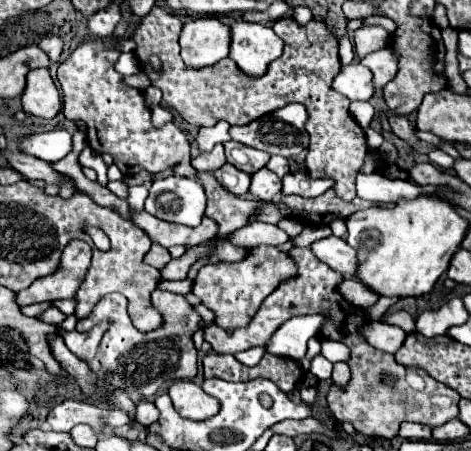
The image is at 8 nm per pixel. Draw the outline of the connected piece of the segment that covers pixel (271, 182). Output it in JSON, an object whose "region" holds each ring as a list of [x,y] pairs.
{"region":[[[263,167],[261,171],[255,171],[251,175],[249,193],[257,201],[273,201],[281,193],[281,179],[273,171]]]}

